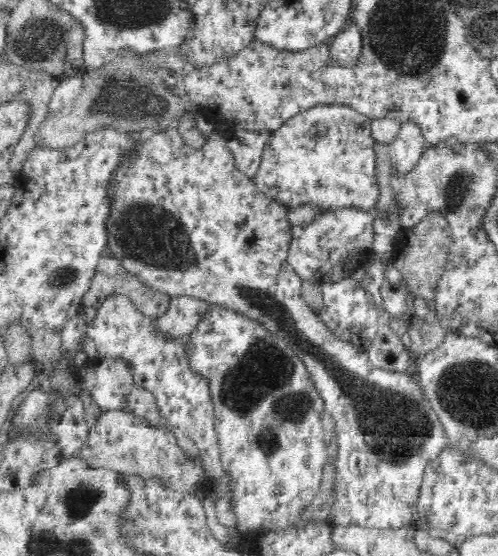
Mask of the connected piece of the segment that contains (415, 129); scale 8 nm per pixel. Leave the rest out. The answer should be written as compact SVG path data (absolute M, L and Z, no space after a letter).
M415 122L400 124L394 140L388 145L393 171L410 170L418 162L427 145L419 124Z

